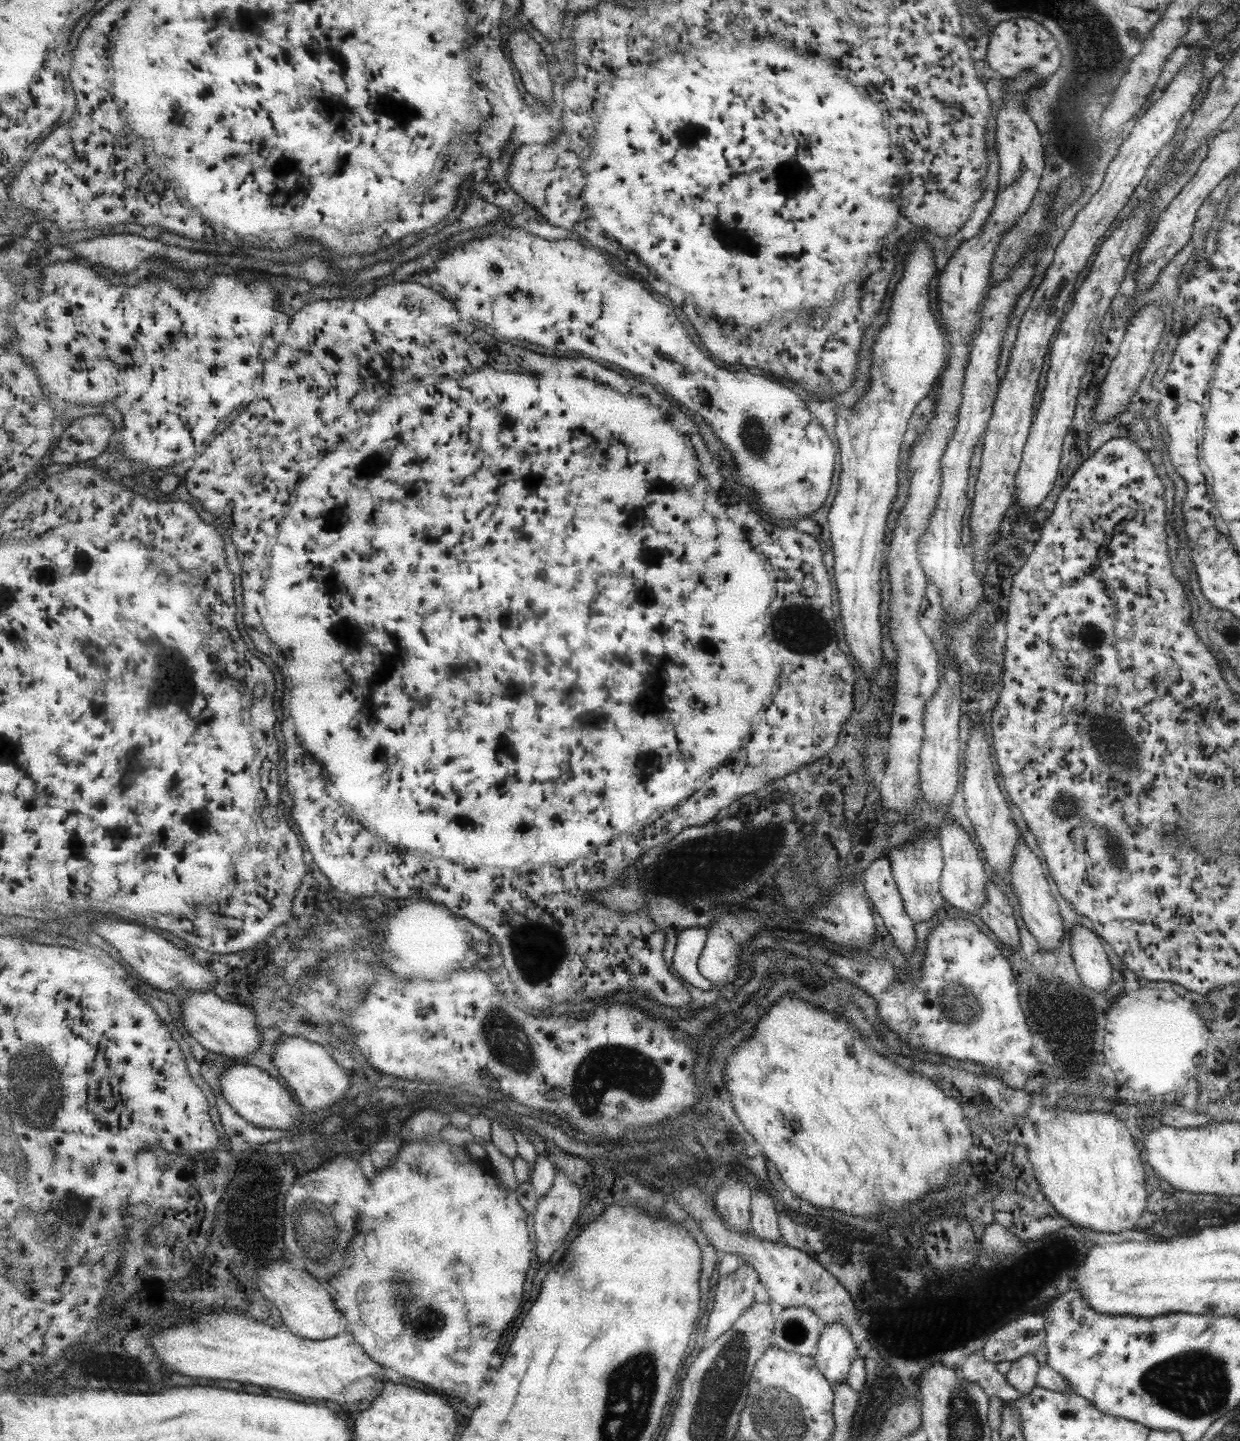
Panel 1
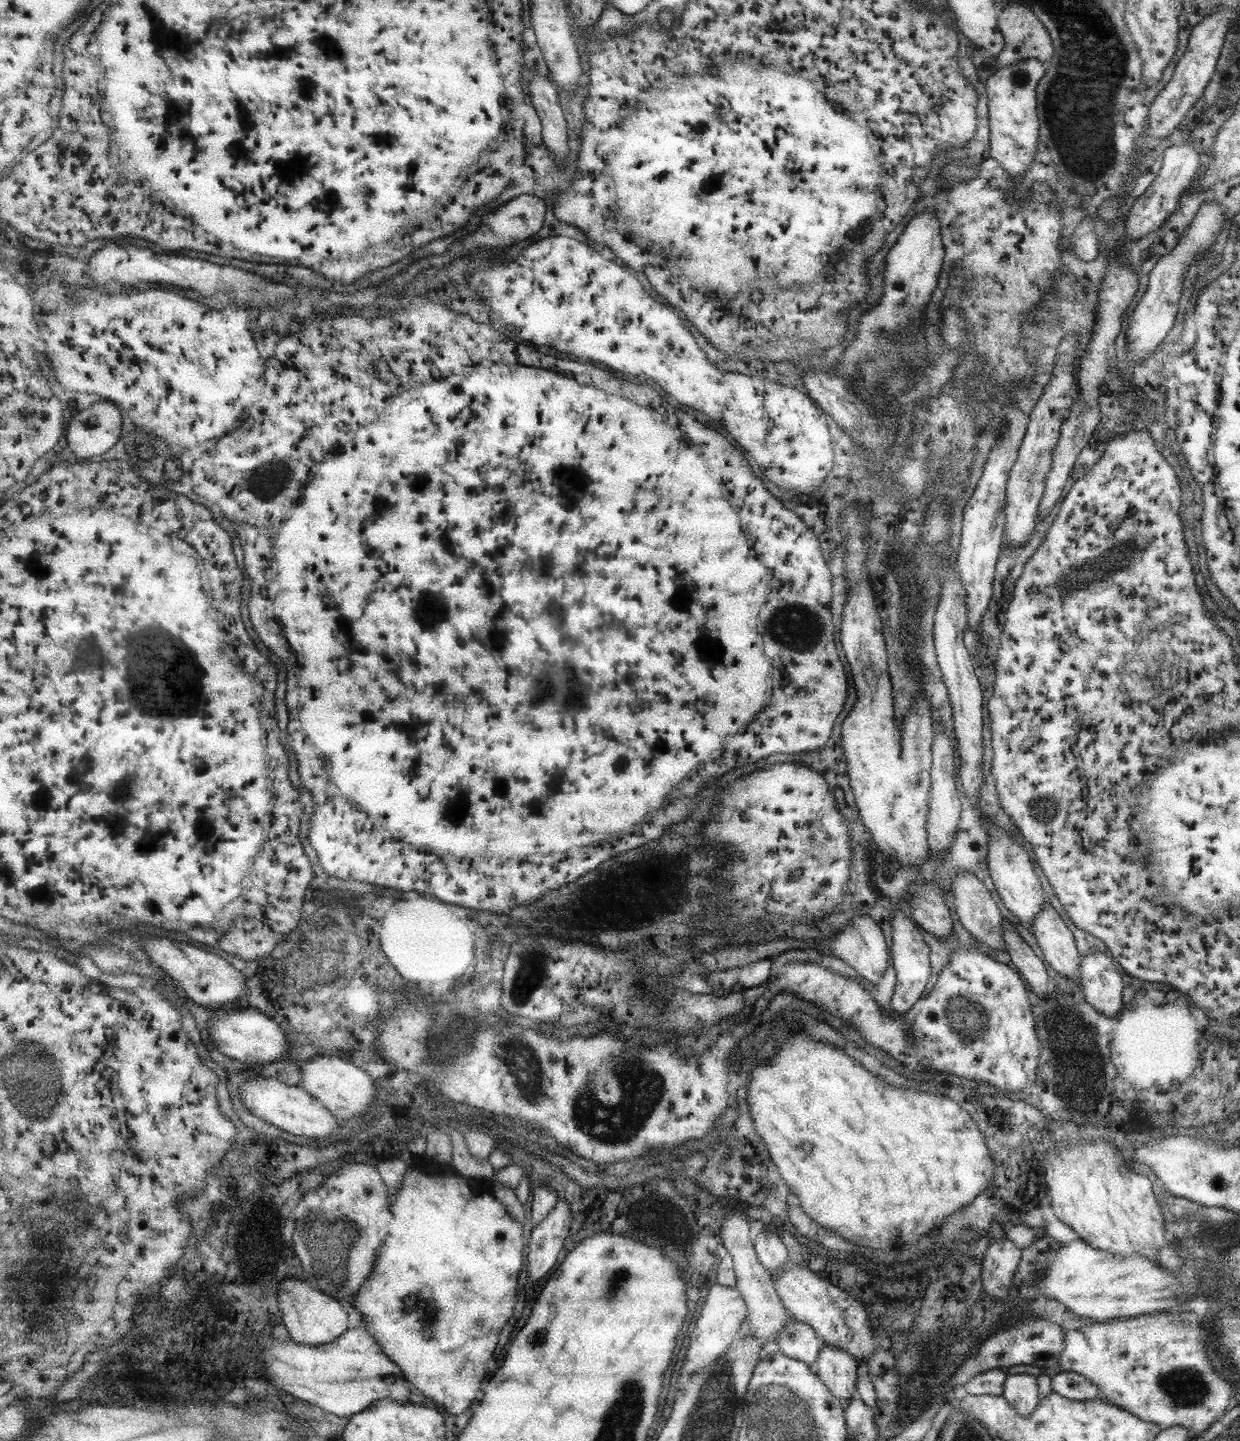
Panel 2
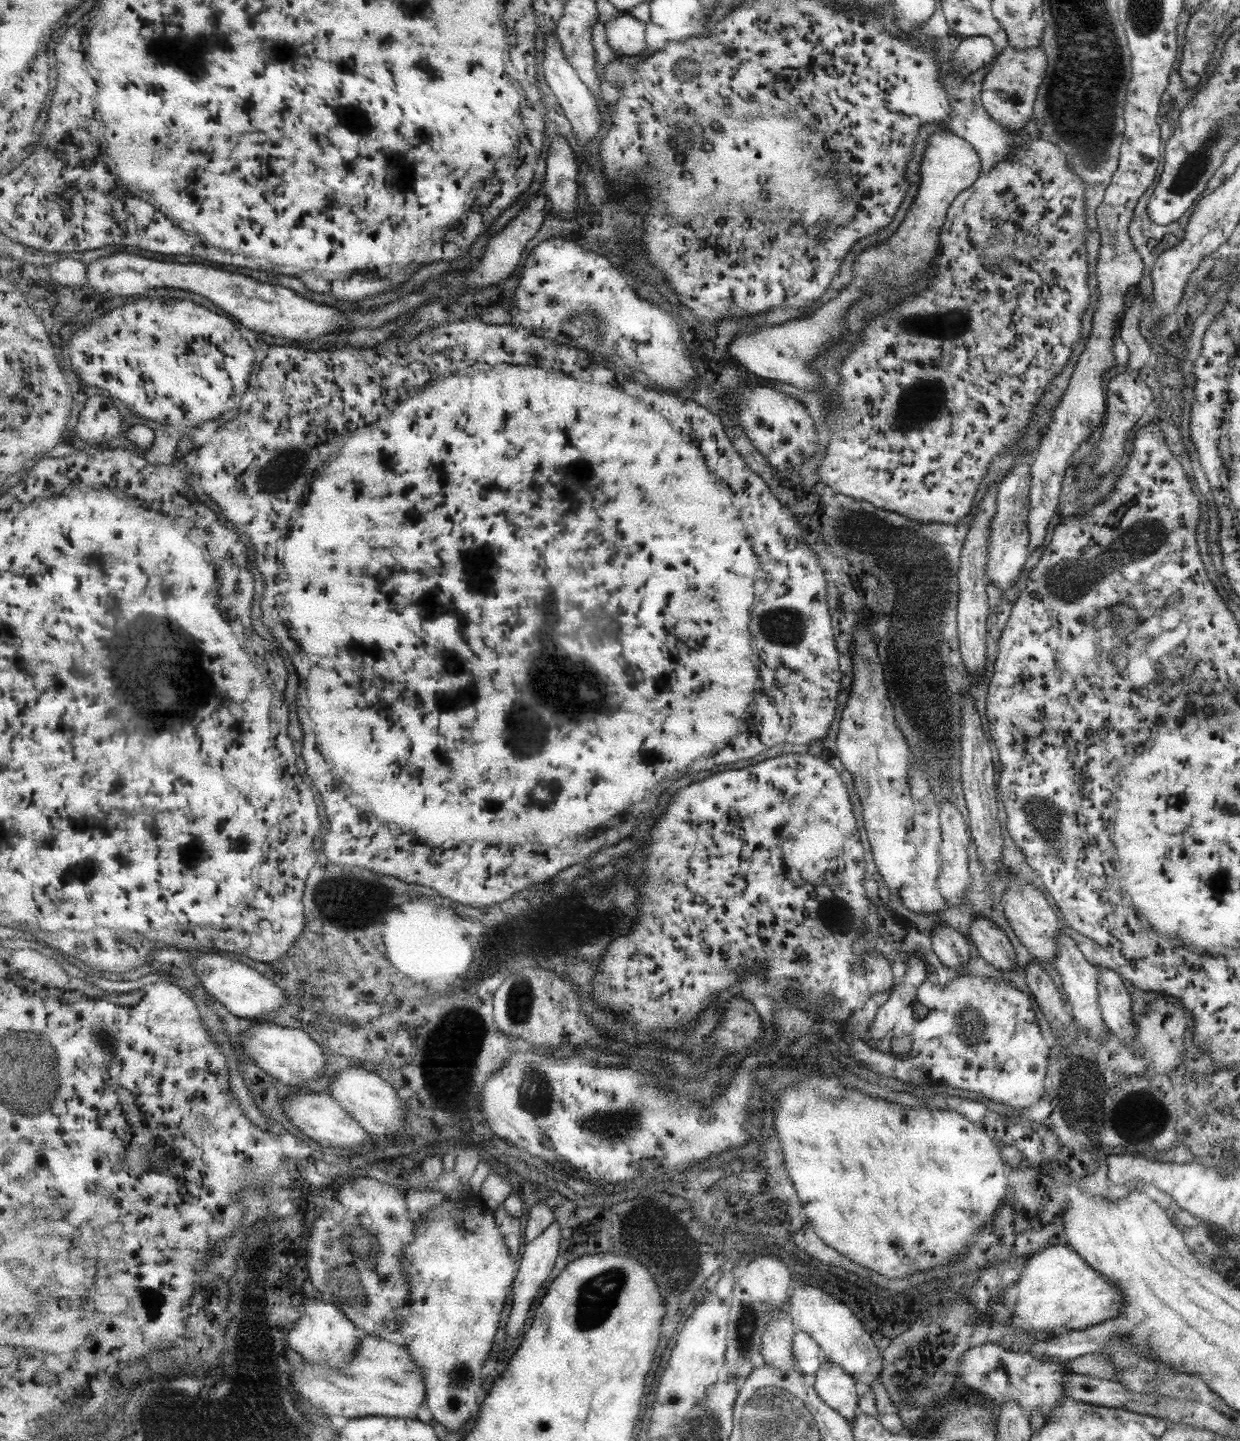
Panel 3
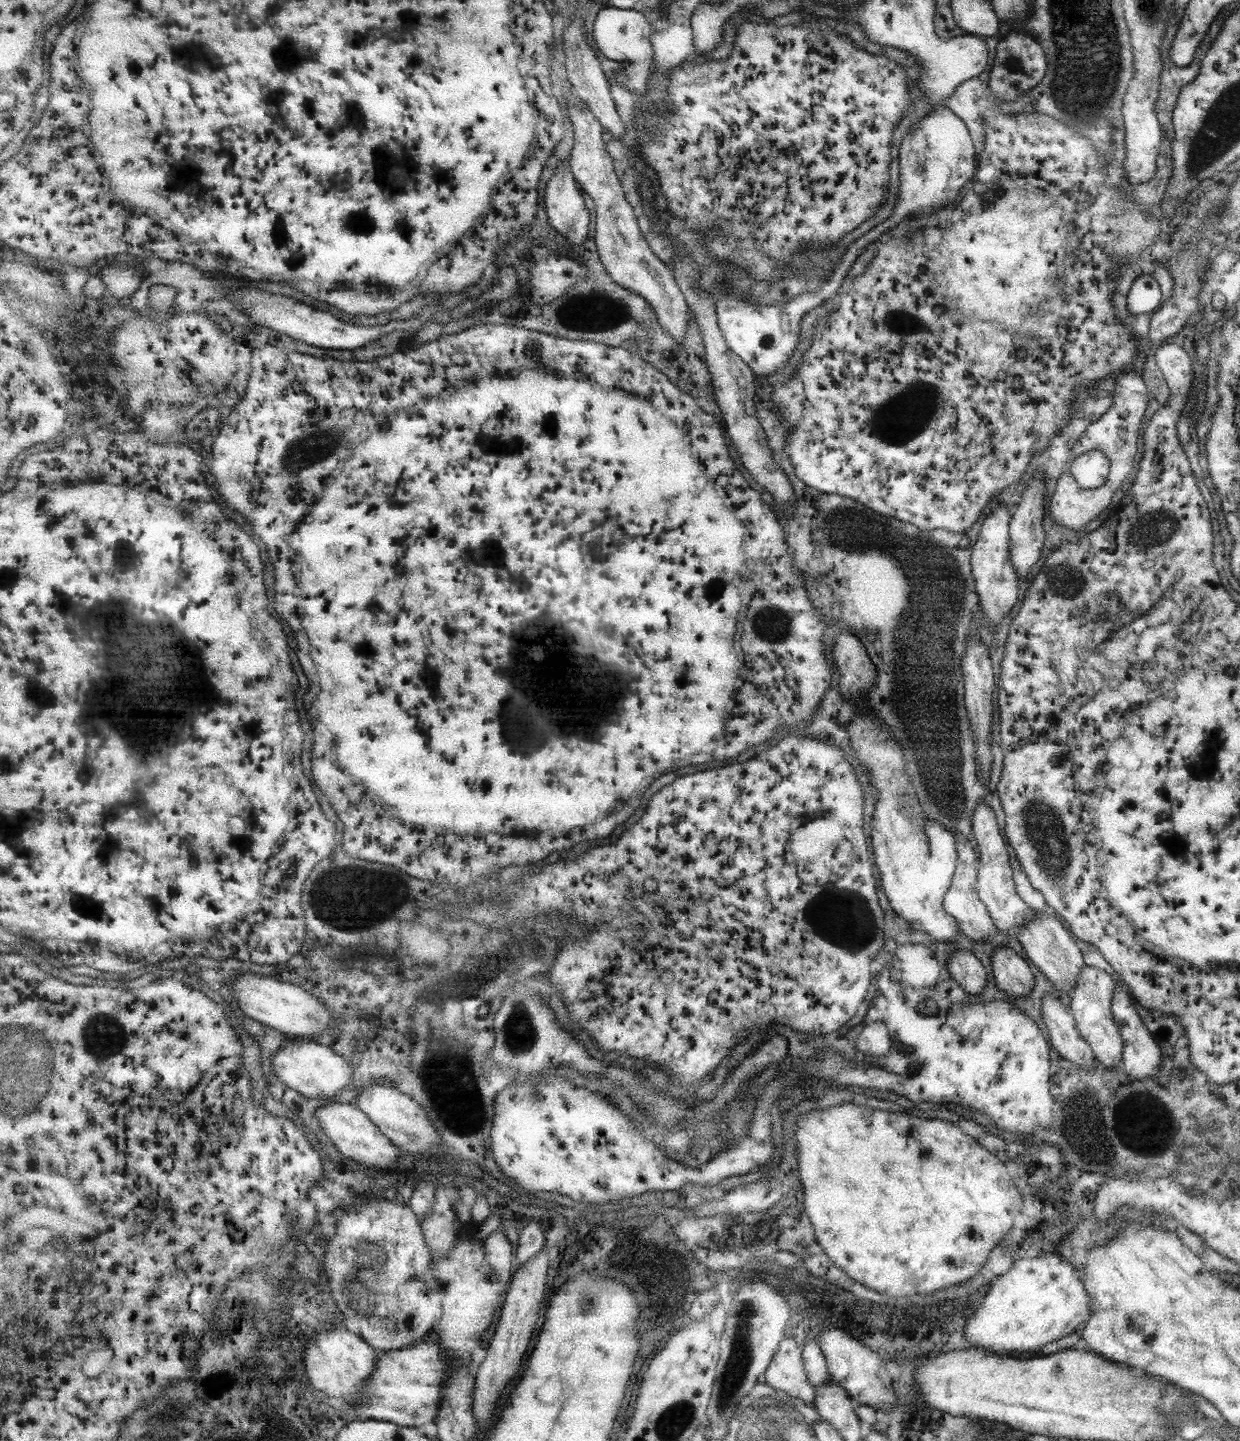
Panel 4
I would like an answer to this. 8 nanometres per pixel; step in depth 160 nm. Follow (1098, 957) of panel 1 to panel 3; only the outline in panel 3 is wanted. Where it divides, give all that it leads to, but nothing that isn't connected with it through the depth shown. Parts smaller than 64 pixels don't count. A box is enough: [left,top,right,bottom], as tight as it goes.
[1095,966,1137,1044]

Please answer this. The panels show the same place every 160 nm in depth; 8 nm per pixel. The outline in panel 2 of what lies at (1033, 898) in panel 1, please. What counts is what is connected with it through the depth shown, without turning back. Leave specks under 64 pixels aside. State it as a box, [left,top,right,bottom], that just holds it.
[1030,900,1083,981]

